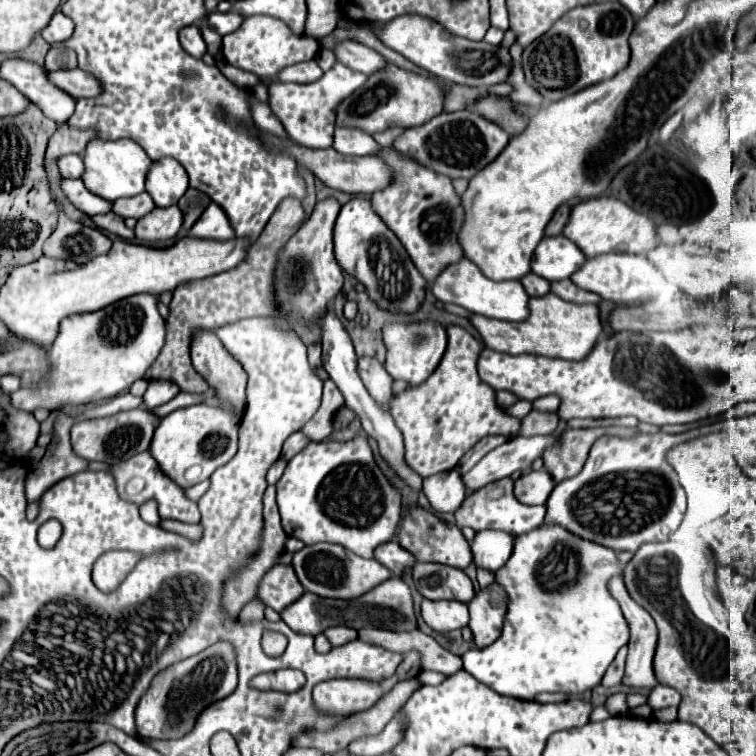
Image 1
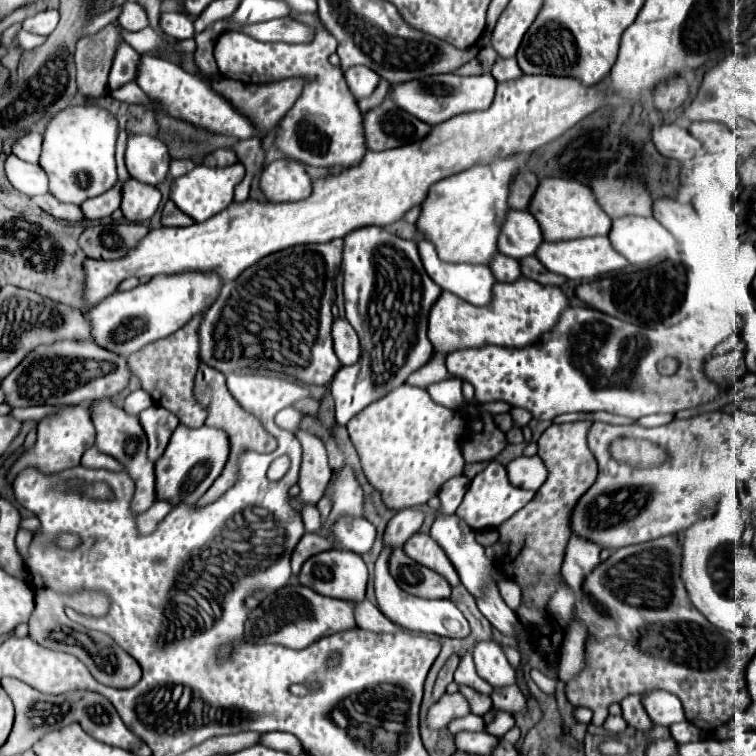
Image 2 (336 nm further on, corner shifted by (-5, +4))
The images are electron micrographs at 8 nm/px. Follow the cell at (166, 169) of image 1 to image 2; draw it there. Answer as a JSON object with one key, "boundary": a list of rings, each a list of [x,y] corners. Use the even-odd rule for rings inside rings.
{"boundary":[[[129,136],[125,162],[131,178],[157,186],[169,174],[171,156],[167,146],[153,136]]]}

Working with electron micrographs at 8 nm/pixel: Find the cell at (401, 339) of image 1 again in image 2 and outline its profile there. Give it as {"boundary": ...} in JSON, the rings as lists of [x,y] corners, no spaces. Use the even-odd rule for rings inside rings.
{"boundary":[[[445,378],[441,382],[435,382],[427,388],[427,392],[431,394],[431,398],[437,404],[447,406],[451,410],[459,410],[465,406],[465,398],[461,392],[461,380],[459,378]]]}

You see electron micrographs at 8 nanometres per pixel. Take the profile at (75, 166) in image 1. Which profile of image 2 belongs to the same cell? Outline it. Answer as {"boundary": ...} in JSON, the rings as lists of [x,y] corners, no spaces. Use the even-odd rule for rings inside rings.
{"boundary":[[[31,132],[31,134],[27,134],[27,136],[23,136],[23,138],[19,138],[15,142],[13,154],[19,156],[21,160],[25,160],[25,162],[39,164],[39,158],[41,158],[41,142],[43,142],[41,134]]]}

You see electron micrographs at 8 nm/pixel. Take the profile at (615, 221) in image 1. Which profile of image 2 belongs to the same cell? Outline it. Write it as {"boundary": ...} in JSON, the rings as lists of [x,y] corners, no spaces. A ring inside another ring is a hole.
{"boundary":[[[545,178],[539,182],[537,194],[533,196],[533,202],[529,206],[529,212],[537,218],[545,242],[561,242],[561,240],[575,240],[585,236],[607,236],[613,218],[601,210],[601,204],[597,202],[593,190],[577,180],[565,180],[565,178]]]}

